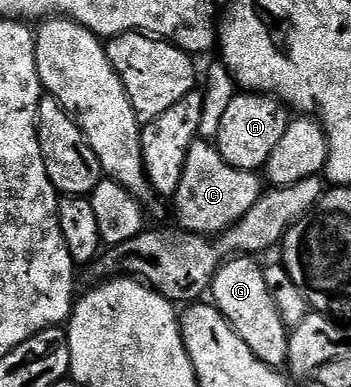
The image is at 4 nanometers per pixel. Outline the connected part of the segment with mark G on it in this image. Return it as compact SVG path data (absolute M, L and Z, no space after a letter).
M254 257L227 258L214 274L214 283L209 289L209 294L214 295L213 306L217 307L218 312L230 322L232 329L240 337L240 341L244 341L244 345L248 345L248 349L252 349L252 353L256 353L256 357L260 357L260 361L264 361L264 365L282 369L288 364L290 331L280 317L280 309L276 309L276 301L268 289L263 264L258 264L256 260L257 258Z

